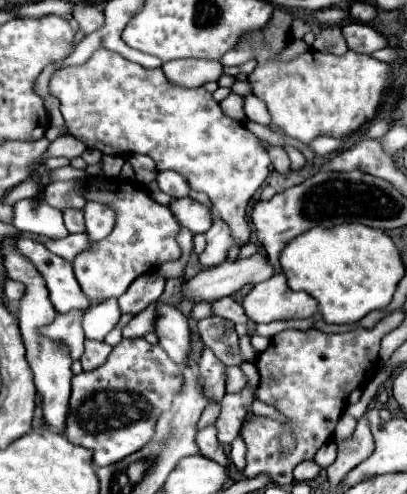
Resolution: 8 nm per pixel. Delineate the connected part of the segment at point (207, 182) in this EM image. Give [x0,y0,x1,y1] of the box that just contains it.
[50,50,270,244]

